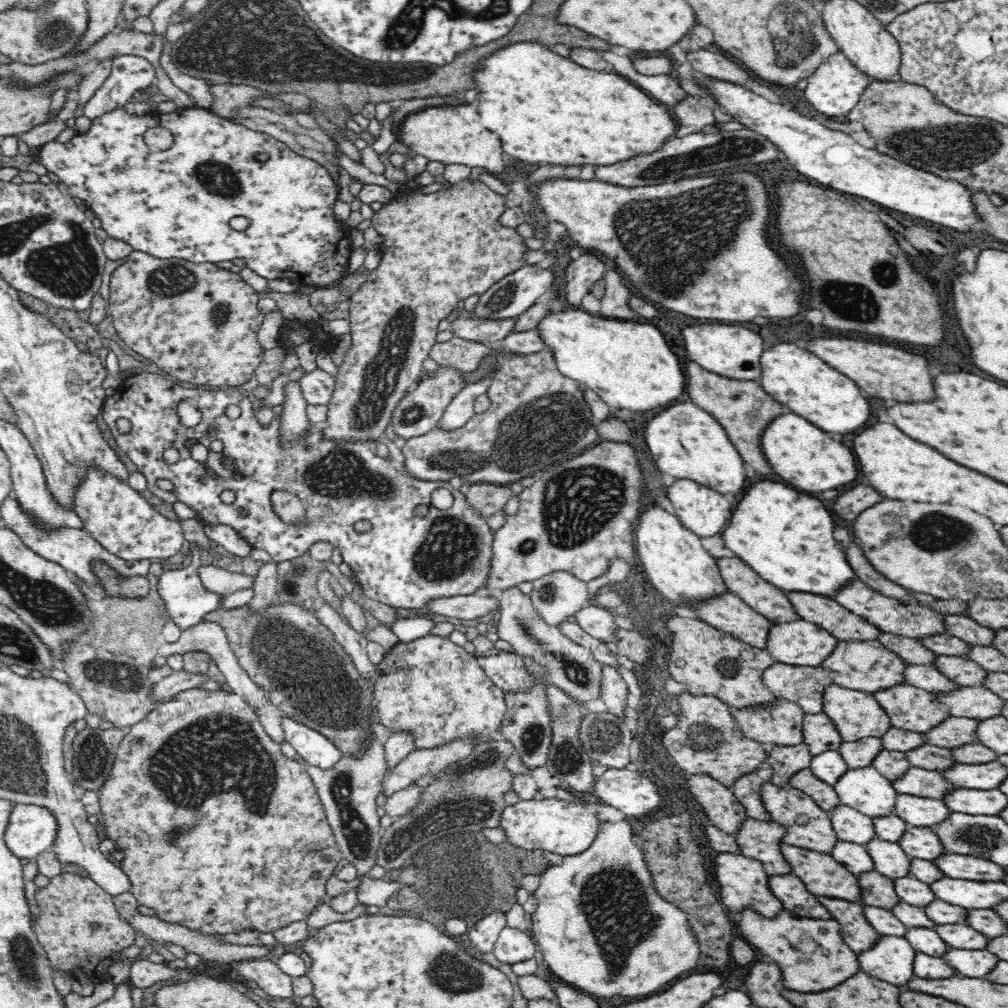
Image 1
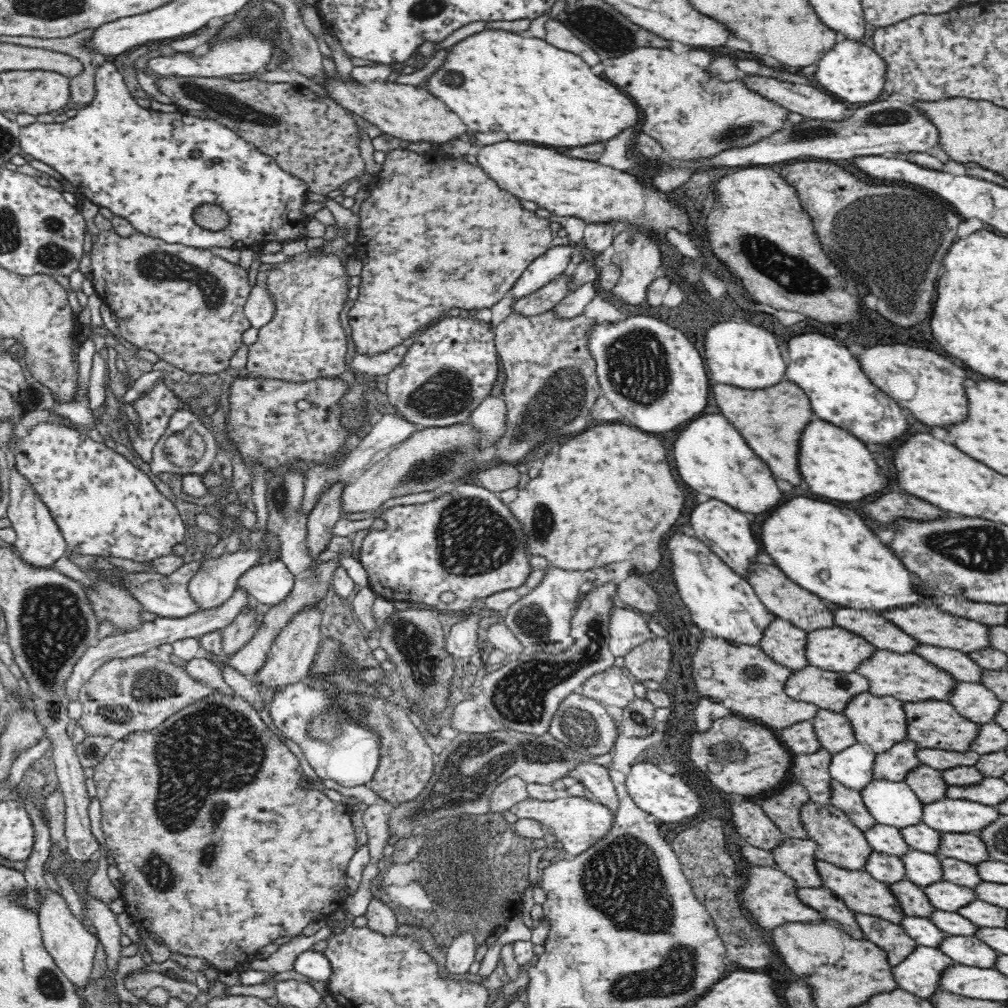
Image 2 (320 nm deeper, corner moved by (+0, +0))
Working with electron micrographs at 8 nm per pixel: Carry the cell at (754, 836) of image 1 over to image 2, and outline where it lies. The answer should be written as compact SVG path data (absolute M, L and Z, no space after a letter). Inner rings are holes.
M786 836L783 843L773 848L776 866L795 880L800 888L823 886L815 862L819 844L812 839L798 839Z

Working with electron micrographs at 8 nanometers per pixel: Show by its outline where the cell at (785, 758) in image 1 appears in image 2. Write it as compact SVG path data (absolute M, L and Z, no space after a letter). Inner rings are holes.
M820 749L814 754L797 754L792 756L792 780L806 787L812 802L821 805L831 804L832 775L829 764L833 754Z

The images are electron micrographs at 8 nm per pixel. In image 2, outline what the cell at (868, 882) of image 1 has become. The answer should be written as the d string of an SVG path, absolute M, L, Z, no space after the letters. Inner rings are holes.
M904 879L889 885L889 887L901 904L903 912L908 916L930 918L931 914L937 909L928 900L929 896L923 891L921 885Z

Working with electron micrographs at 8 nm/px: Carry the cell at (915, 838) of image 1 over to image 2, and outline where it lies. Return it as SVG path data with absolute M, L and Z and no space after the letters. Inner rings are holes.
M942 833L937 854L975 865L991 860L986 843L977 833Z

